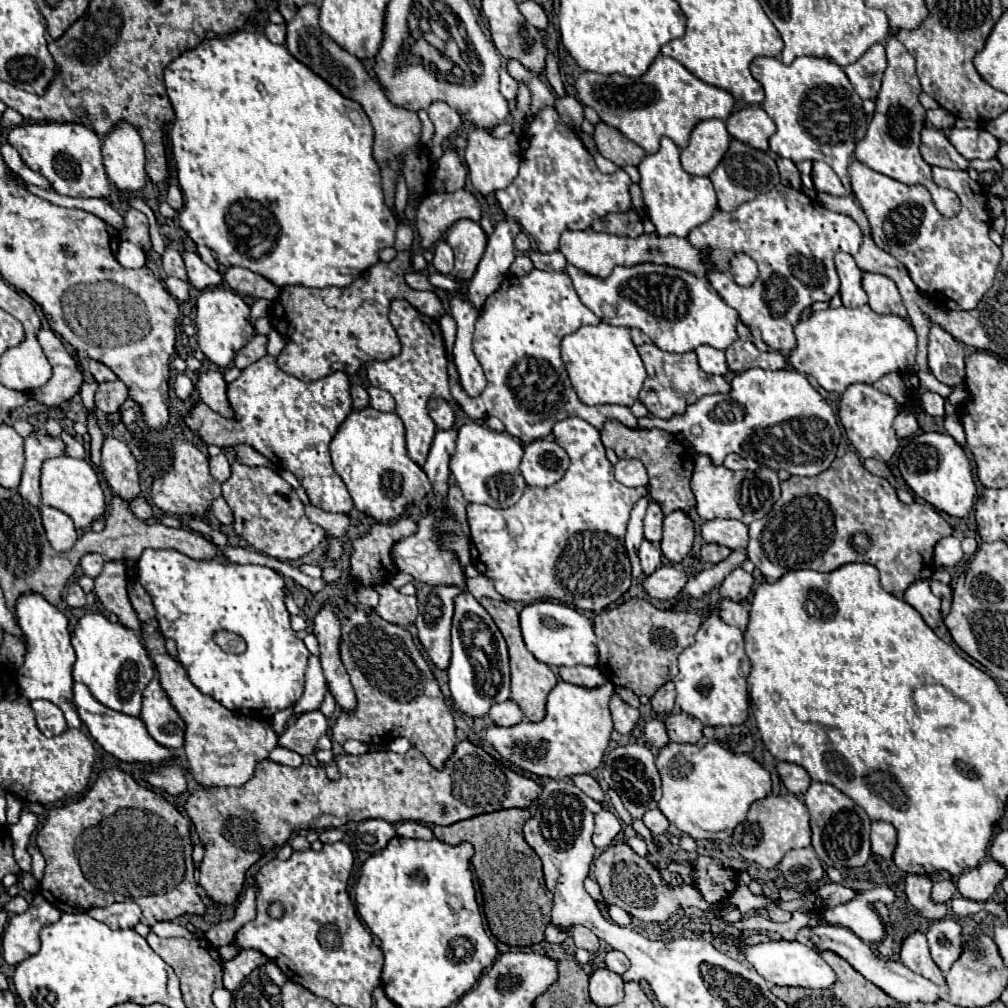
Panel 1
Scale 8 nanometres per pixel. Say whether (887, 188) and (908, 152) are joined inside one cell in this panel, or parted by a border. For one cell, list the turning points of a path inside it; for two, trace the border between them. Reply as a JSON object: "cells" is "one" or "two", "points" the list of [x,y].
{"cells":"two","points":[[853,158],[865,164],[868,168],[898,180],[902,184],[925,186],[931,192],[931,197],[938,210]]}

